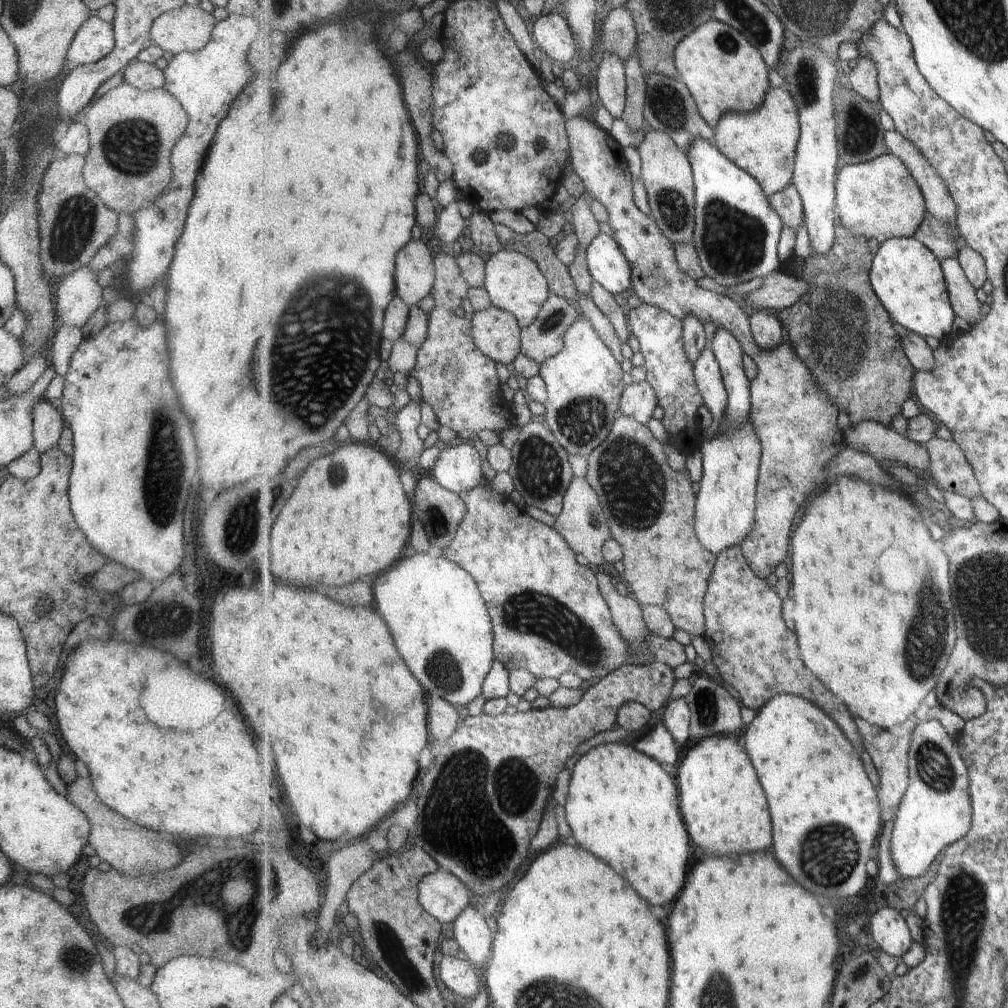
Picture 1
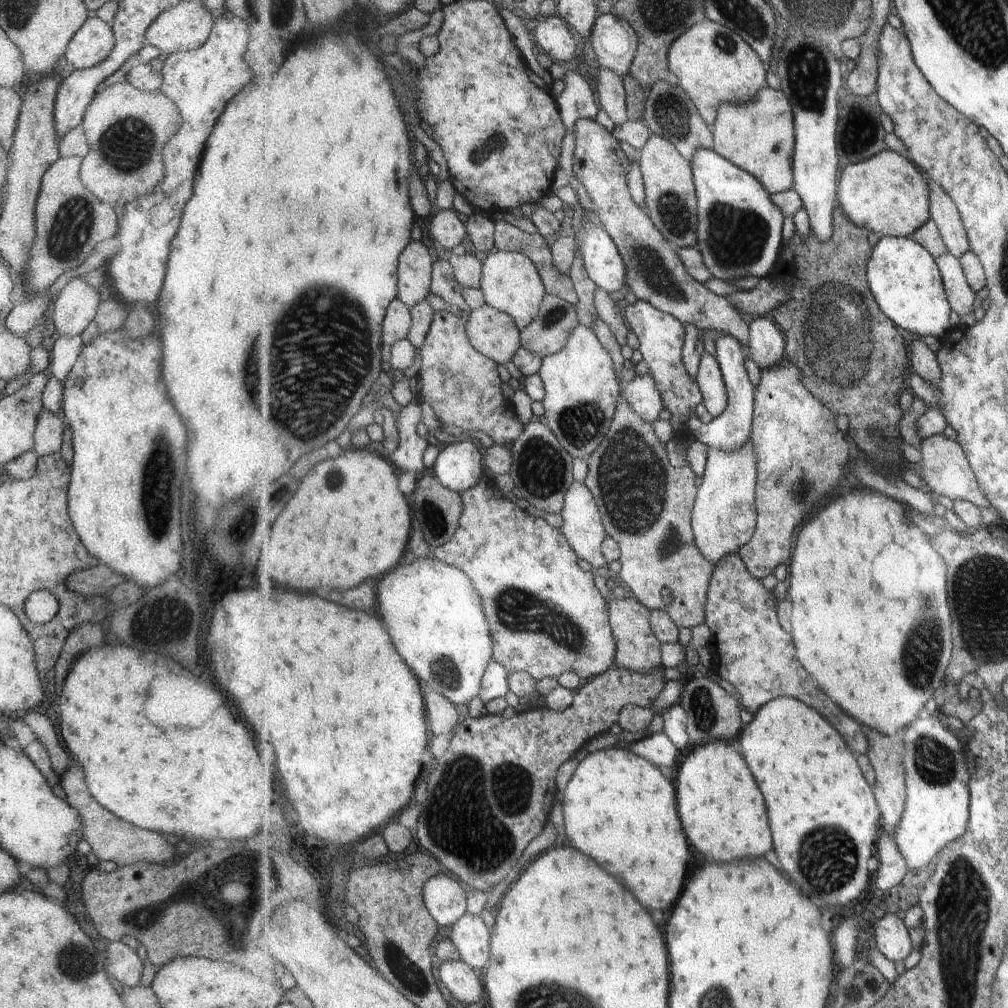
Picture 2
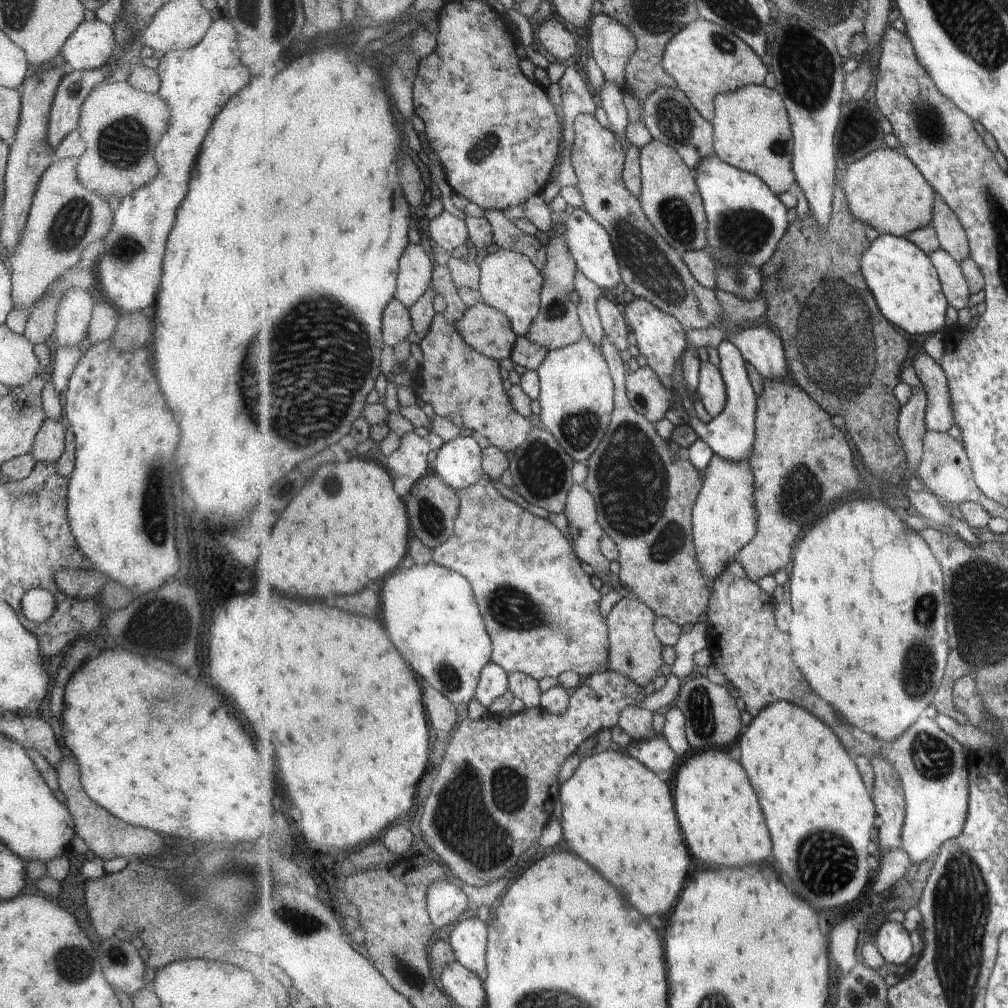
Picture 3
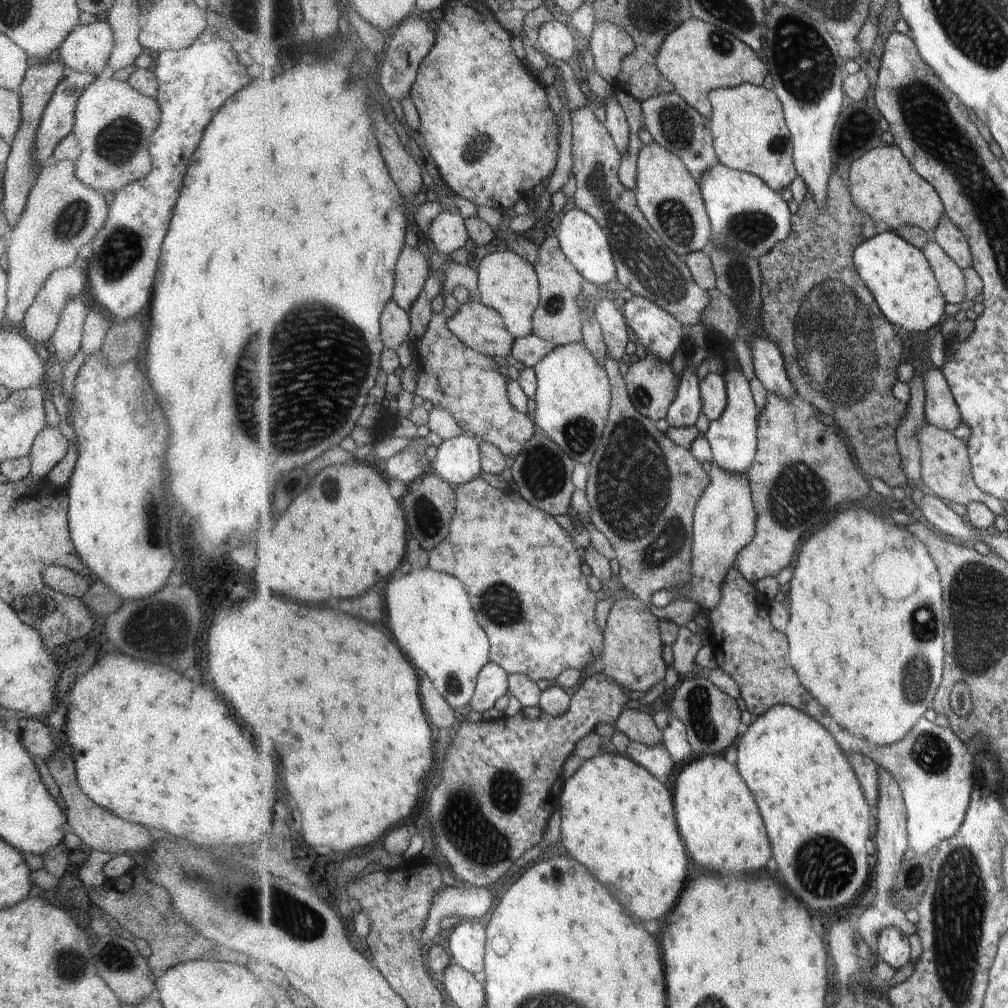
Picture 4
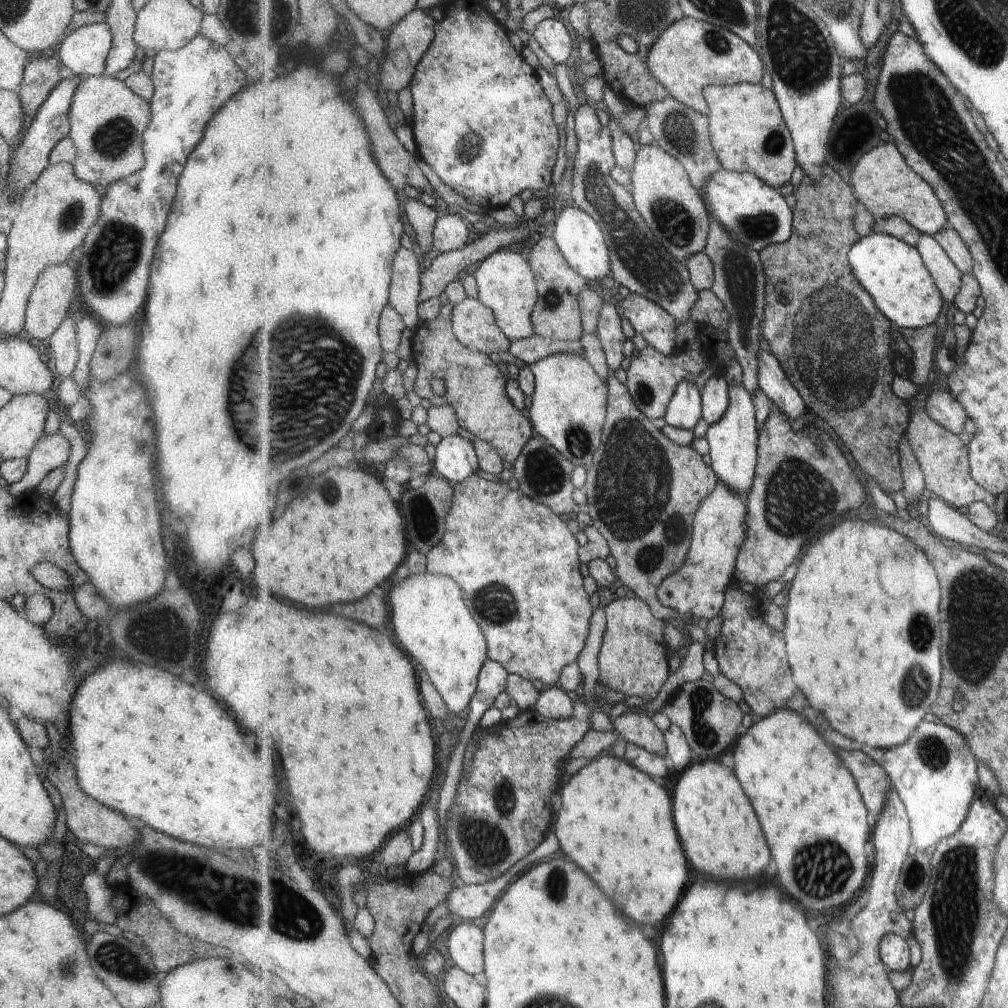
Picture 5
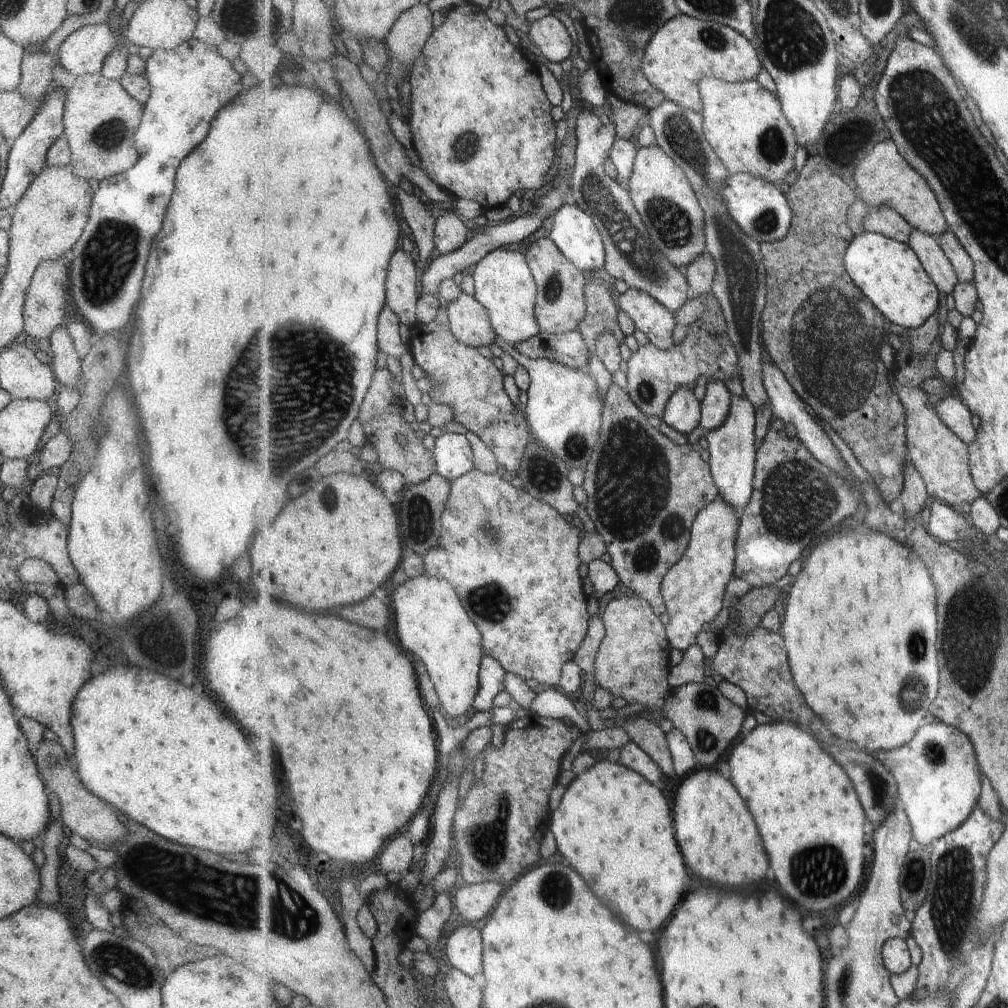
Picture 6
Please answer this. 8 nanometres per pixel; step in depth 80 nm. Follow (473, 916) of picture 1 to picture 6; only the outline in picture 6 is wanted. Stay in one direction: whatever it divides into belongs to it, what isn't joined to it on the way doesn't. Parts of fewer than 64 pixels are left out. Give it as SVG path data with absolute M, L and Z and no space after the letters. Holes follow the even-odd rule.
M472 925L456 928L447 940L446 955L452 967L473 978L485 988L484 942L482 932Z

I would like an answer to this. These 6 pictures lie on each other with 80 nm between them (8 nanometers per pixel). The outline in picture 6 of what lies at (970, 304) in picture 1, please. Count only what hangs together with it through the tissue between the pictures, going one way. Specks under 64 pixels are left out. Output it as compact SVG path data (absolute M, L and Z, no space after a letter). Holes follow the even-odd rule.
M913 228L910 246L918 254L926 272L938 286L942 295L953 294L958 284L958 274L937 238Z

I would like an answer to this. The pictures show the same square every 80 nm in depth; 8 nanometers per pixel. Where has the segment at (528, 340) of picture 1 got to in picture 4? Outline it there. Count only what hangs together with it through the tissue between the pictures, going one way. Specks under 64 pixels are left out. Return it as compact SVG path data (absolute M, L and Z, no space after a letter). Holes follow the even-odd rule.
M550 233L545 239L539 248L539 262L534 268L538 273L542 298L534 313L534 335L559 347L583 343L583 318L578 298L583 292L584 277L563 252L557 236Z

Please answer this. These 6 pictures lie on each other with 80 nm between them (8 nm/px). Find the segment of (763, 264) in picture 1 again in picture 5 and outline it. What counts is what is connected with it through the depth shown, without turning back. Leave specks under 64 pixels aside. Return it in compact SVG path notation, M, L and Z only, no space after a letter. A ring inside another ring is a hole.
M723 169L717 172L705 188L708 212L717 216L725 228L745 246L761 253L769 244L784 244L793 235L794 213L787 204L787 198L777 188L766 184L754 173L739 173Z

